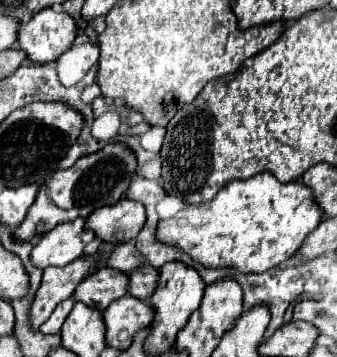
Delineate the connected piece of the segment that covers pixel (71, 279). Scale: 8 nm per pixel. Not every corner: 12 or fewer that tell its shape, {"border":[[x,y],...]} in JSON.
{"border":[[96,257],[46,267],[30,305],[30,329],[72,297]]}

